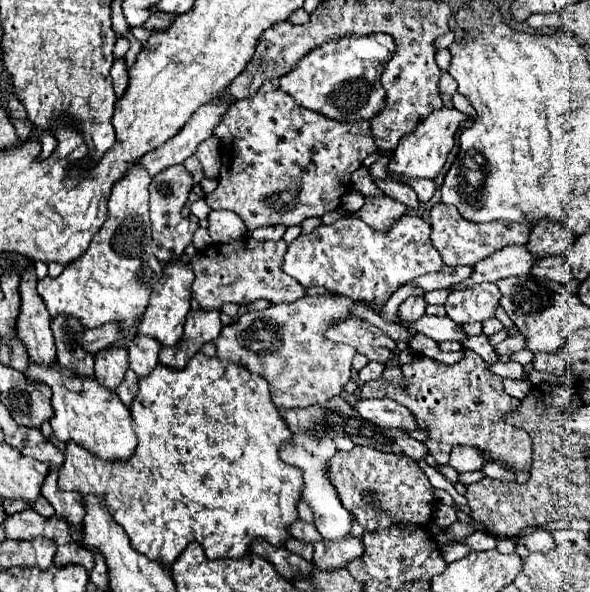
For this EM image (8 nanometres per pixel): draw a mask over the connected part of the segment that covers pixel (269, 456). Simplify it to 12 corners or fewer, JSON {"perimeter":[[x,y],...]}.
{"perimeter":[[202,353],[140,379],[126,463],[66,445],[170,567],[284,547],[302,479],[268,383]]}

